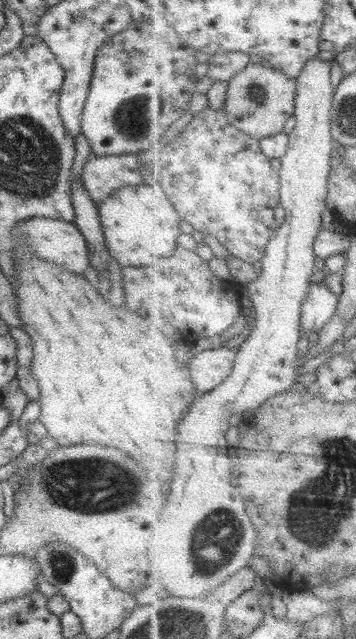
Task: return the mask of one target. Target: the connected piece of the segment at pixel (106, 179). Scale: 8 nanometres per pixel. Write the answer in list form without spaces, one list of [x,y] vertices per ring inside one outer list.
[[[92,153],[83,166],[81,182],[91,200],[97,203],[120,187],[143,183],[141,161],[138,154],[102,156]]]

